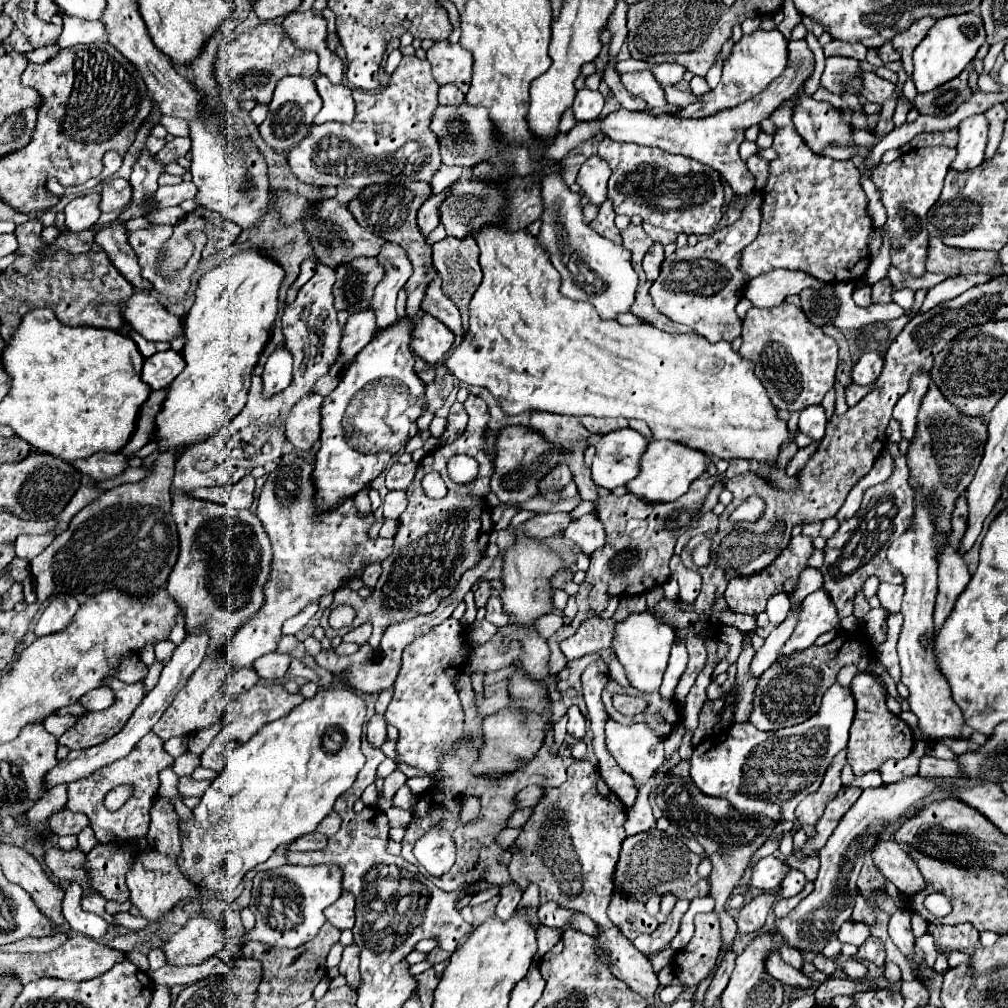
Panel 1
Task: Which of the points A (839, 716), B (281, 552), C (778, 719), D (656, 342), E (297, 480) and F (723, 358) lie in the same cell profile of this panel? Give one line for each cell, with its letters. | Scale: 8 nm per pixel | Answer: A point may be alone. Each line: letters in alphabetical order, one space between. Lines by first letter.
A
B E
C
D F

